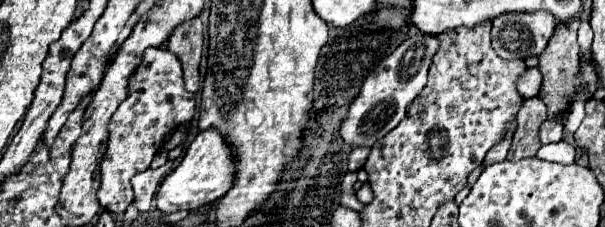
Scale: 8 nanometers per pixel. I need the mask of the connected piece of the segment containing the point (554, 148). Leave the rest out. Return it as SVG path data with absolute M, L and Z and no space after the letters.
M561 140L561 142L555 142L555 144L541 146L535 156L541 158L541 160L549 160L549 162L571 164L571 162L575 162L575 148L569 142Z

